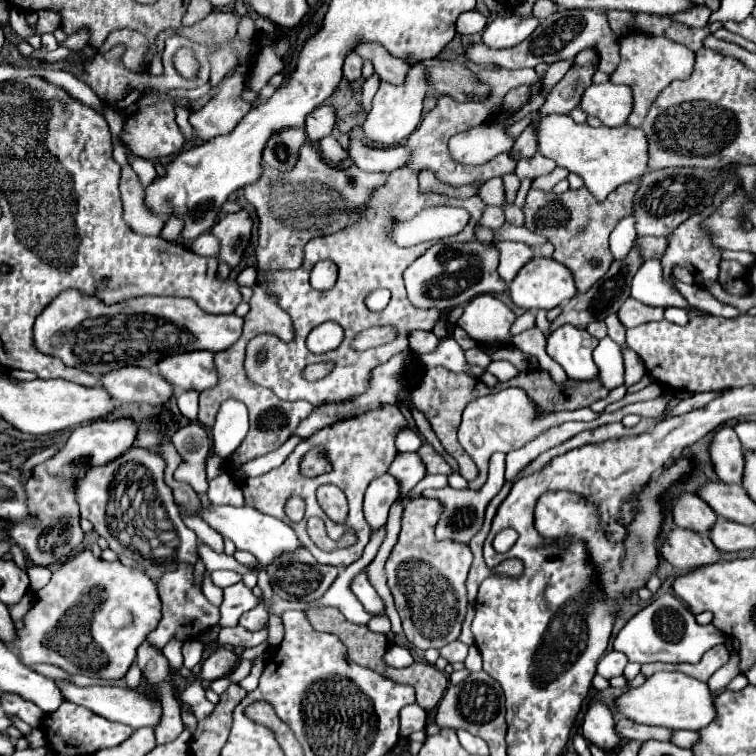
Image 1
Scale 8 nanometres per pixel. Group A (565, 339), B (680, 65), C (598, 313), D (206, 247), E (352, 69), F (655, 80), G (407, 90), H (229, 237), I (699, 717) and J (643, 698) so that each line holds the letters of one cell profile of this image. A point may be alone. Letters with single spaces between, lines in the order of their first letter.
A
B F
C
D
E
G
H
I J

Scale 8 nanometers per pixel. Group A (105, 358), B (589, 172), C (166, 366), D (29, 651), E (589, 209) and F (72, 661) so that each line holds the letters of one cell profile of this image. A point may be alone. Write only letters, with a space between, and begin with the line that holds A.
A
B
C
D F
E

